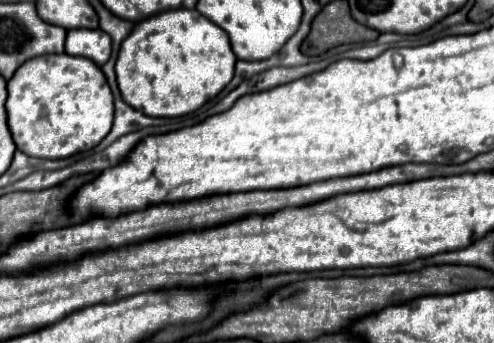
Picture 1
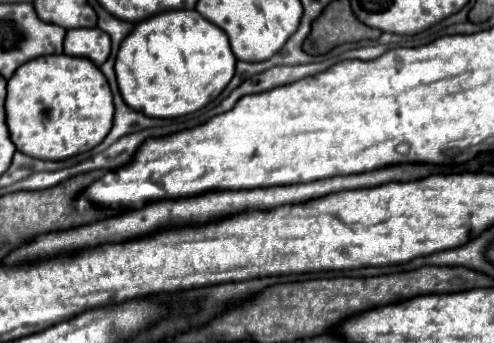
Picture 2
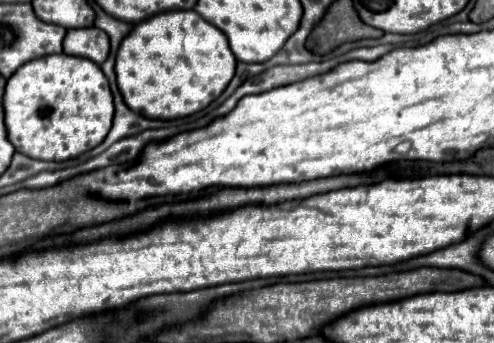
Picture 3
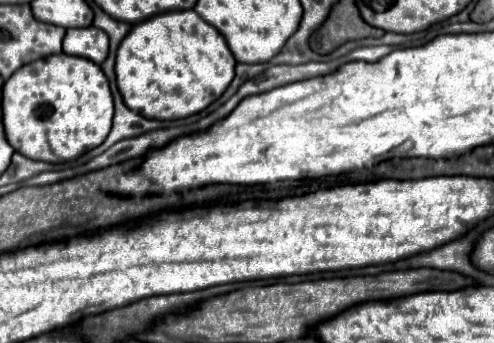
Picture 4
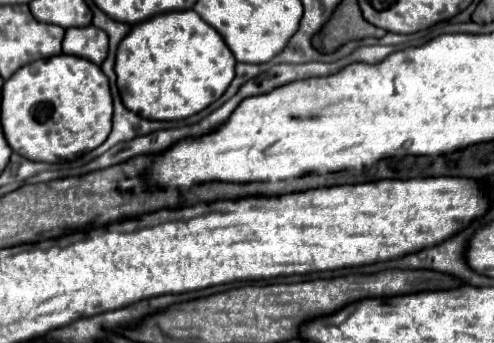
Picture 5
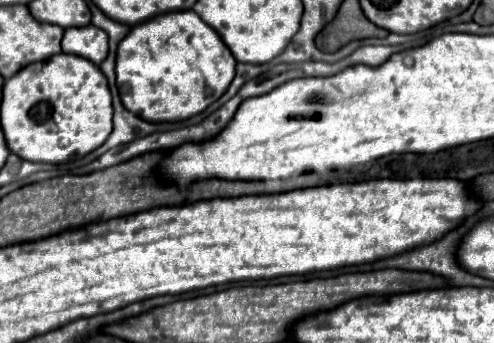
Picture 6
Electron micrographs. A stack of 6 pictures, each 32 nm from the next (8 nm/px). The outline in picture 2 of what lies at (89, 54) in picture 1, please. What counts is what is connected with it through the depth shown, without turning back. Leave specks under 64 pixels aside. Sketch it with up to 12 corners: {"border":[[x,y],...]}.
{"border":[[100,28],[68,30],[64,54],[100,66],[110,56],[110,36]]}

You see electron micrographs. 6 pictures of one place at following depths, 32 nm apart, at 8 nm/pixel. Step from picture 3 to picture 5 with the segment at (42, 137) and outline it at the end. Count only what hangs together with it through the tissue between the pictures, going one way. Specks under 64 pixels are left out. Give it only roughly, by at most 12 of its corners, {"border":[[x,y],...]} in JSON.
{"border":[[56,54],[4,82],[12,152],[66,162],[112,130],[100,66]]}

